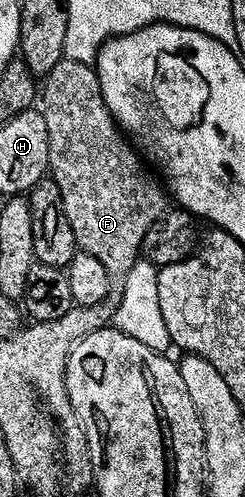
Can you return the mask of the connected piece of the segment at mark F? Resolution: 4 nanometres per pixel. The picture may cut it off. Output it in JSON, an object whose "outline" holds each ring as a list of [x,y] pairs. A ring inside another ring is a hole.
{"outline":[[[65,60],[58,64],[58,68],[54,68],[54,72],[47,79],[47,82],[48,91],[46,91],[45,94],[43,91],[42,94],[42,113],[48,125],[48,131],[50,132],[50,178],[51,181],[58,184],[58,192],[62,192],[62,204],[66,212],[66,220],[70,220],[70,228],[74,228],[77,247],[79,247],[83,253],[94,256],[94,260],[101,262],[101,264],[106,267],[106,272],[110,272],[112,279],[124,280],[128,277],[128,274],[131,273],[132,269],[136,267],[136,263],[141,261],[141,246],[146,239],[146,234],[150,228],[153,228],[155,222],[166,213],[166,206],[164,206],[164,194],[166,198],[165,187],[161,185],[161,183],[160,187],[159,184],[152,179],[153,171],[146,165],[145,159],[141,157],[135,145],[126,137],[124,131],[117,126],[114,116],[110,112],[110,108],[106,108],[106,100],[102,96],[100,77],[96,75],[93,67]]]}

